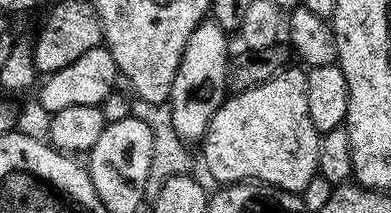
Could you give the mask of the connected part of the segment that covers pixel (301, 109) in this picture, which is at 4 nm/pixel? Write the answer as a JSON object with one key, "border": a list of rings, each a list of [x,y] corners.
{"border":[[[293,69],[280,70],[271,80],[267,80],[267,84],[259,84],[259,88],[226,97],[215,112],[199,149],[205,157],[205,166],[209,169],[210,176],[217,184],[252,180],[263,182],[267,186],[278,186],[281,190],[300,192],[307,188],[312,178],[318,177],[319,135],[307,112],[305,70]]]}

